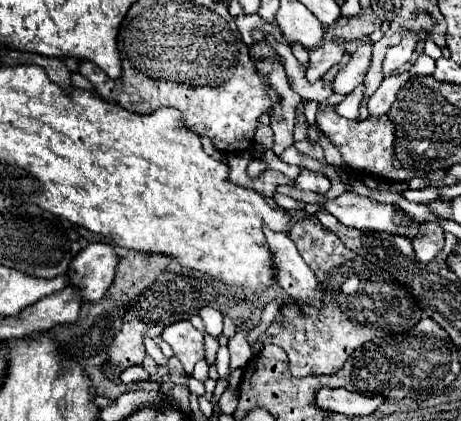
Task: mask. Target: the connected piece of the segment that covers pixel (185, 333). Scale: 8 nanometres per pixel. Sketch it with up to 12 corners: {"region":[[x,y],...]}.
{"region":[[189,320],[167,326],[161,338],[187,374],[205,356],[203,332]]}

